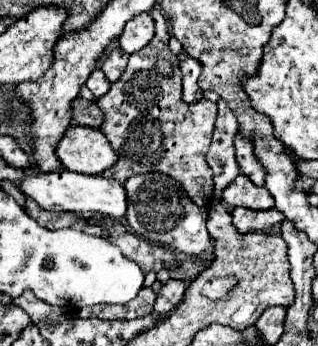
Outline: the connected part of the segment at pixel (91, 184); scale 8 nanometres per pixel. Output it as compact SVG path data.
M60 169L56 173L36 173L20 183L20 191L24 195L32 195L32 199L50 211L72 211L84 217L86 213L102 213L110 219L124 219L126 217L126 189L116 179L106 179L102 175L84 175Z

